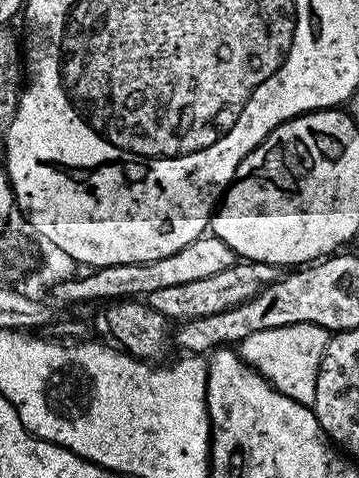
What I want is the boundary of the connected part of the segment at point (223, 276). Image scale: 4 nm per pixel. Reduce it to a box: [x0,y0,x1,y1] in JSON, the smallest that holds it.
[145,260,280,324]

